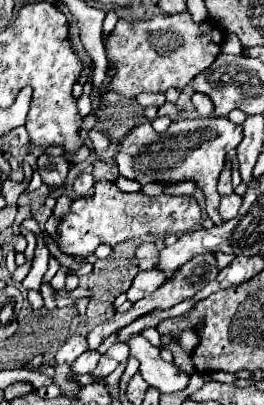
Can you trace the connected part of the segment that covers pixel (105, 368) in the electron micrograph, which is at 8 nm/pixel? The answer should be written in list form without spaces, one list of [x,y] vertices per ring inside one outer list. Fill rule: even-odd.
[[[101,355],[99,365],[95,367],[93,373],[95,373],[97,377],[107,377],[115,367],[117,367],[117,361],[115,361],[115,359],[111,359],[111,357],[107,357],[107,355]]]

